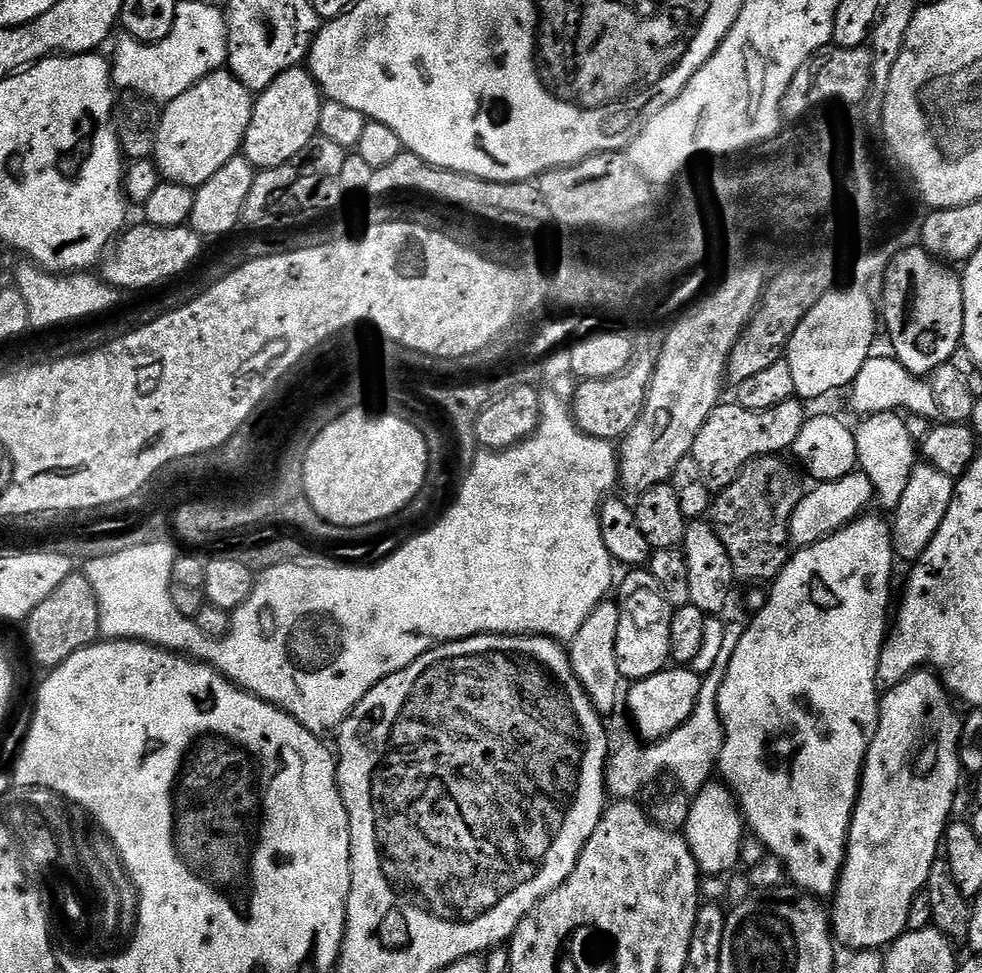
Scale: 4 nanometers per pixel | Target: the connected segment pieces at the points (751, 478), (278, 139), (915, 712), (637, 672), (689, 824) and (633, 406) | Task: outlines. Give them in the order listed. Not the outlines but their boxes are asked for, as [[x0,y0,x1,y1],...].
[[710,455,804,585],[242,67,322,170],[830,670,962,952],[618,570,673,681],[682,782,746,877],[570,359,654,442]]

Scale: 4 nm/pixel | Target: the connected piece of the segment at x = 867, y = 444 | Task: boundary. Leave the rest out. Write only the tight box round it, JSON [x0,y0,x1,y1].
[853,411,918,512]

